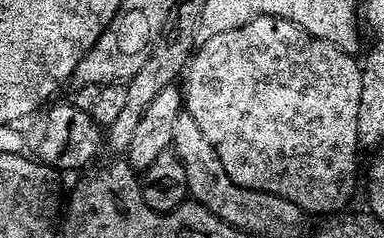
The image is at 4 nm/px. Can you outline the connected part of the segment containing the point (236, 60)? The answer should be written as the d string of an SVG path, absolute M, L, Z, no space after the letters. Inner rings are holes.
M254 16L246 26L237 26L233 30L225 30L221 34L216 34L215 37L202 41L196 47L190 64L185 69L185 81L187 80L187 88L185 87L185 112L186 115L193 118L193 122L197 122L197 126L201 126L201 134L205 134L205 138L209 138L209 146L213 146L213 150L217 150L217 158L221 158L221 166L225 166L225 170L229 174L229 178L233 178L235 184L240 184L246 188L256 188L262 192L272 192L278 196L285 197L286 200L291 200L293 203L299 205L300 208L311 212L331 212L327 214L335 214L347 204L347 199L351 196L351 191L355 188L355 167L359 164L359 155L361 155L361 149L357 140L357 106L361 102L361 78L363 73L361 71L361 64L352 53L343 52L337 46L333 46L329 42L325 42L321 38L317 38L313 34L309 34L305 30L301 30L301 26L297 26L293 22L289 22L285 18L280 16ZM343 152L343 160L335 160L335 156L341 155Z

